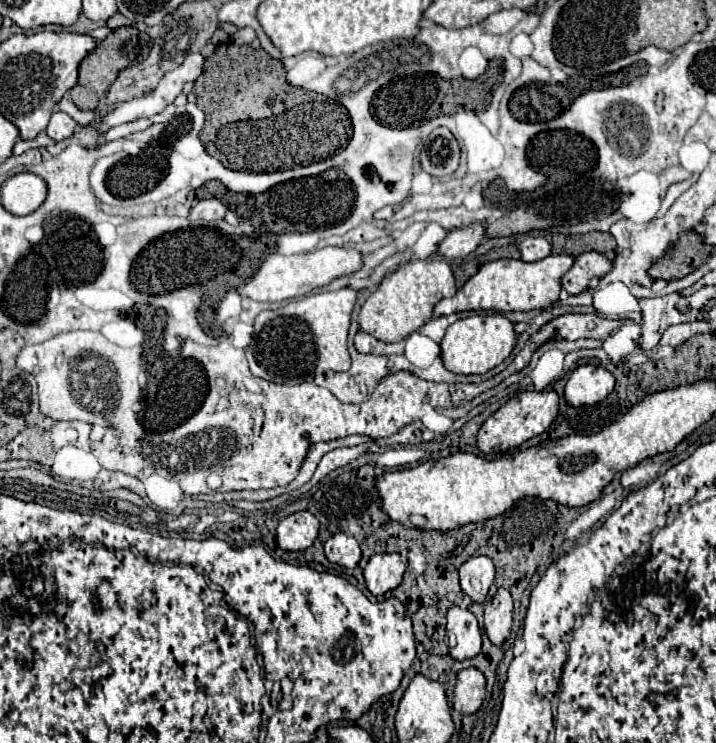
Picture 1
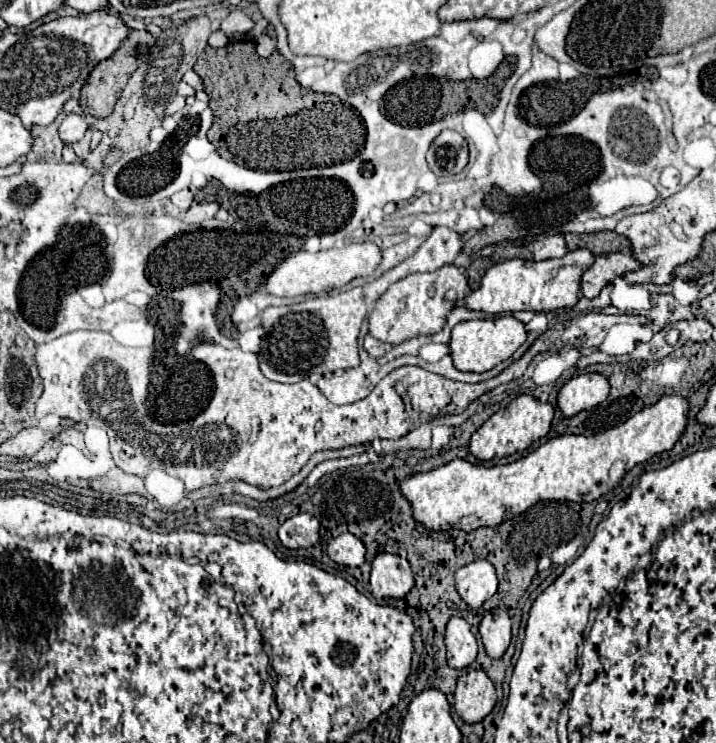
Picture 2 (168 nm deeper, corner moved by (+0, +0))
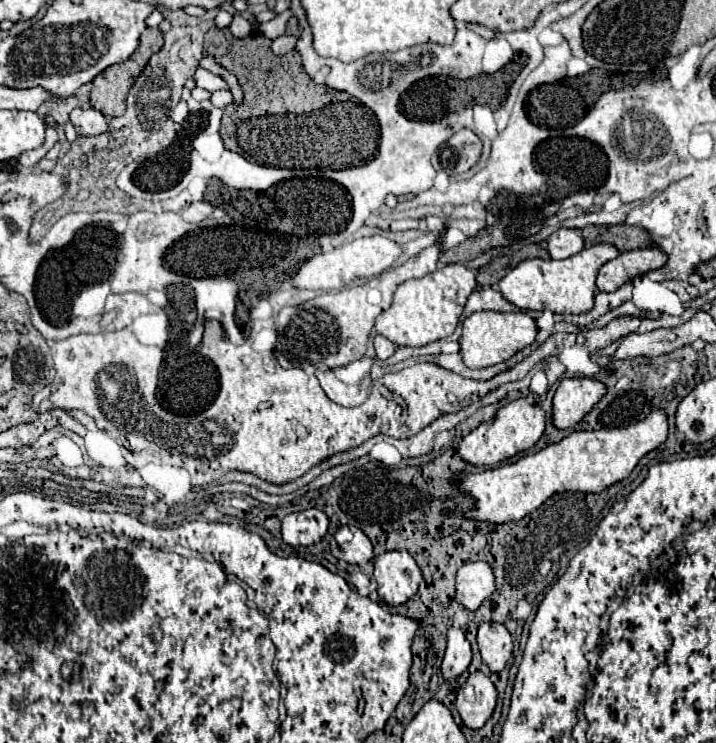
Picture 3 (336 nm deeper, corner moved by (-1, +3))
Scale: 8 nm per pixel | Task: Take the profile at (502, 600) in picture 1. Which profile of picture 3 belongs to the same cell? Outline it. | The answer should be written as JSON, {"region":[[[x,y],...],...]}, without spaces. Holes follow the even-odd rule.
{"region":[[[481,624],[477,632],[477,644],[483,662],[489,666],[491,672],[501,672],[507,666],[513,650],[513,640],[503,624]]]}

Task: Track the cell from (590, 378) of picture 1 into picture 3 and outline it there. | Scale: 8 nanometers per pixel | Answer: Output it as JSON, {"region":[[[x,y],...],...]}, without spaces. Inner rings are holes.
{"region":[[[563,378],[553,396],[553,426],[573,428],[605,396],[607,388],[595,378]]]}

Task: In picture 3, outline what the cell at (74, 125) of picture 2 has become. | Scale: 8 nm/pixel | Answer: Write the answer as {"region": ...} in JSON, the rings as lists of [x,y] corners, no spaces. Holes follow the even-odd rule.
{"region":[[[79,106],[79,108],[71,110],[69,120],[75,126],[79,136],[97,136],[97,134],[105,134],[109,130],[107,116],[103,116],[99,110],[95,110],[91,106]]]}

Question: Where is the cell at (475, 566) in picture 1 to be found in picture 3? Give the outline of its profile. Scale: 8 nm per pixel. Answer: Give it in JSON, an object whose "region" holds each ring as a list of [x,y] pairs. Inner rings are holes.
{"region":[[[471,562],[457,572],[457,602],[475,612],[495,592],[495,576],[487,562]]]}

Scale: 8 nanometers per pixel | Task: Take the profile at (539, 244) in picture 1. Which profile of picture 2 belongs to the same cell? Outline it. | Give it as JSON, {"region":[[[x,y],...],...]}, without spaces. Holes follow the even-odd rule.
{"region":[[[552,235],[552,237],[542,237],[532,243],[532,255],[534,261],[544,261],[544,259],[554,259],[562,257],[566,253],[566,243],[562,235]]]}

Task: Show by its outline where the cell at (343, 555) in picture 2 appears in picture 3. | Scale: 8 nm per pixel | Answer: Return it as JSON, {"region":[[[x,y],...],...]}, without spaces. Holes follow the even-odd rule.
{"region":[[[341,525],[333,538],[335,540],[331,540],[331,554],[335,558],[357,566],[363,566],[373,558],[373,546],[359,528]]]}

